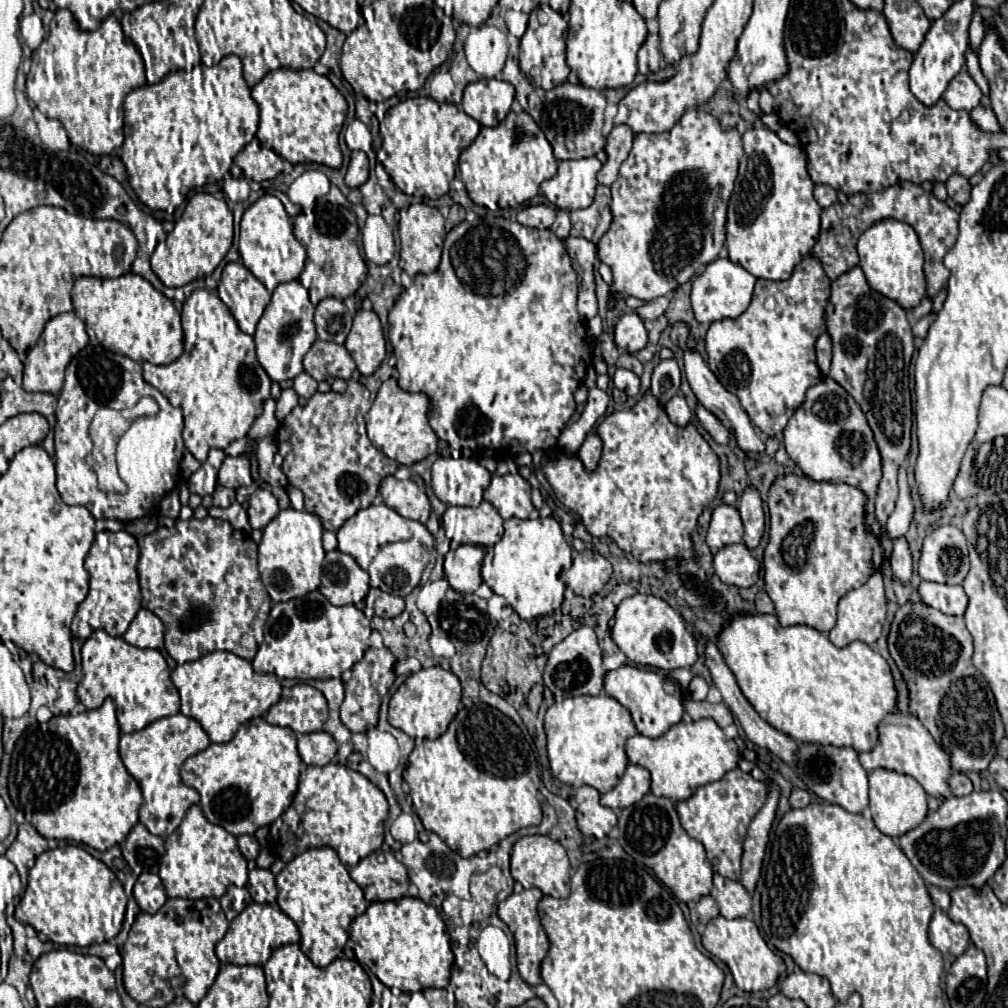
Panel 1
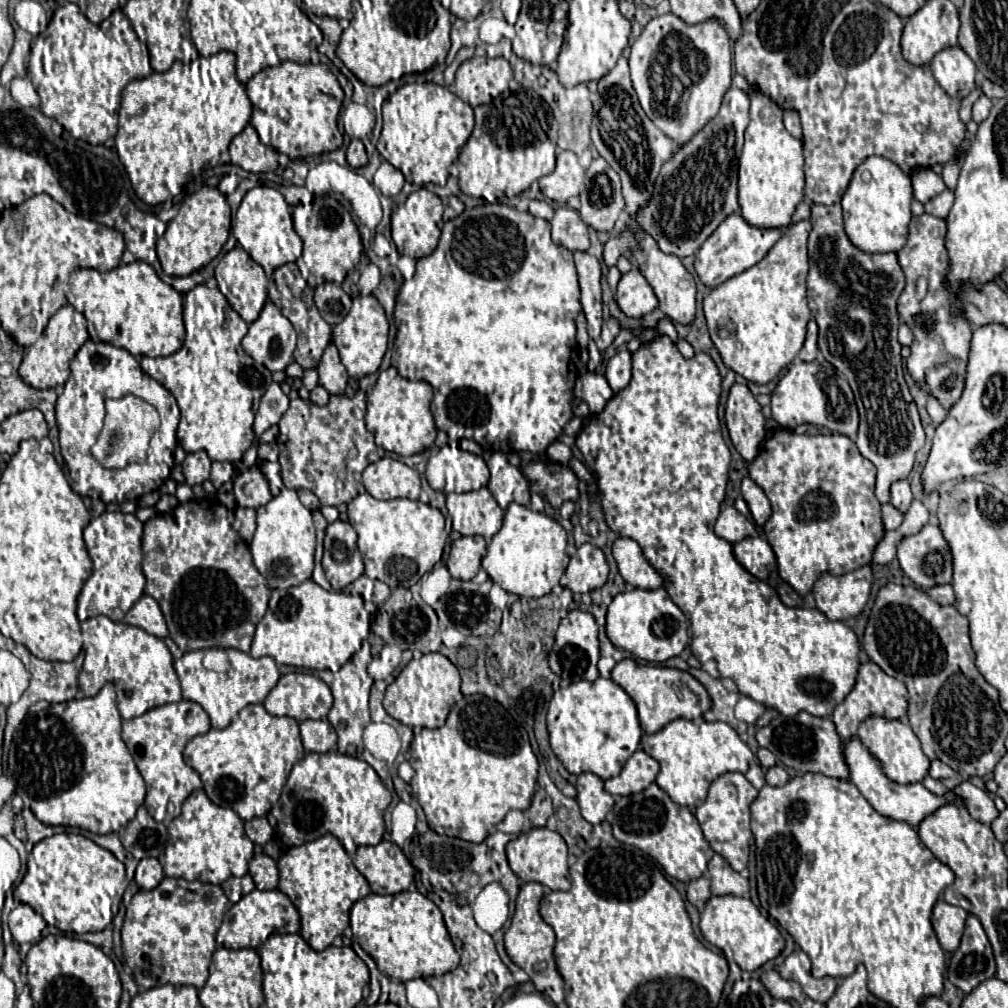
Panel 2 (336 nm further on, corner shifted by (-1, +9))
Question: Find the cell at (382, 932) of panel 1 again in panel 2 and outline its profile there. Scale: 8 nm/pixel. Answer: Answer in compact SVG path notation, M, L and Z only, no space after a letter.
M418 890L400 892L394 896L368 894L352 906L350 928L364 952L376 960L380 972L400 982L442 976L460 962L442 920L442 912Z

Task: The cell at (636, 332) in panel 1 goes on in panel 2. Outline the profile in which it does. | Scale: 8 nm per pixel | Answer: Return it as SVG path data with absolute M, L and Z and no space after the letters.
M634 266L628 274L622 274L616 290L616 302L628 318L644 318L658 306L658 300L638 266Z

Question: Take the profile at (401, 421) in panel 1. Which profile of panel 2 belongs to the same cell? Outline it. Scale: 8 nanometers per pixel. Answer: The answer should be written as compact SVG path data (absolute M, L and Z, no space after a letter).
M396 368L380 372L374 390L368 396L366 428L374 434L376 444L398 456L412 456L426 450L436 438L436 426L430 412L432 386L428 382L412 382L402 378Z

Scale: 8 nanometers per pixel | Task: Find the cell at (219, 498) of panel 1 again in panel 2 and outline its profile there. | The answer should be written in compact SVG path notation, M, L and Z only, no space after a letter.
M214 462L210 482L216 490L220 490L232 478L232 474L234 474L234 466L230 462Z

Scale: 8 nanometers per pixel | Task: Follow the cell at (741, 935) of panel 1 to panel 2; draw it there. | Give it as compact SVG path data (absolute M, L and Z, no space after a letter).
M712 896L712 900L708 900L708 904L702 912L700 930L712 946L716 946L720 950L730 948L734 954L734 962L742 970L748 970L748 972L754 972L768 960L776 958L784 948L784 938L778 932L778 928L760 914L760 910L752 904L750 898Z

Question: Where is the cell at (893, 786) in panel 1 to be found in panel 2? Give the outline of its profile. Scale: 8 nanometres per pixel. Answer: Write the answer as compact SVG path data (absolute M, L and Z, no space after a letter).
M872 716L864 724L860 724L858 738L864 744L864 748L870 752L870 756L878 760L884 774L892 782L914 784L914 782L922 782L924 776L928 774L930 760L924 756L916 734L912 732L912 728L906 720L884 720L884 718L874 718Z

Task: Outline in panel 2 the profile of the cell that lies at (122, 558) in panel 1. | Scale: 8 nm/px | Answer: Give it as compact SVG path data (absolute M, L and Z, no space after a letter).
M104 512L98 518L90 520L84 530L84 542L88 554L94 562L94 572L86 580L78 596L78 620L104 614L110 620L122 620L124 614L142 598L146 578L140 570L142 564L142 522L134 514L124 512Z

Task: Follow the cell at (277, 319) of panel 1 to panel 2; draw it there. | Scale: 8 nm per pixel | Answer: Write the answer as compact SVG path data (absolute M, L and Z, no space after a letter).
M268 300L260 316L250 324L250 330L242 340L242 348L270 372L286 370L286 366L294 362L292 352L296 348L296 330Z

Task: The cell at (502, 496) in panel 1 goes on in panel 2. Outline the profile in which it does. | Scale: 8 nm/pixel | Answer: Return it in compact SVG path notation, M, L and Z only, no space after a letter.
M492 454L492 458L488 460L488 468L492 474L488 490L494 494L502 510L506 510L512 502L522 506L530 504L530 484L522 470L508 462L506 454Z

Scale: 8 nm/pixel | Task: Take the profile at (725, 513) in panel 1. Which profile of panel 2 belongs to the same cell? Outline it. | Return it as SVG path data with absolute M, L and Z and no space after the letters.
M728 506L726 510L720 512L714 532L716 532L716 536L720 536L732 544L738 540L744 540L748 536L756 536L754 524L746 516L742 516L734 506Z

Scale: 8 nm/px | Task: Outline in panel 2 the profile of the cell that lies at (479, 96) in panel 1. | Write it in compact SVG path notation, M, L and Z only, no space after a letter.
M474 56L466 60L456 72L456 94L472 108L490 104L500 96L512 80L512 68L504 58Z

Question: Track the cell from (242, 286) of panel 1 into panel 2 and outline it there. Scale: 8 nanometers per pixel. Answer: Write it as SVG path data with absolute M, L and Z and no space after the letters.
M234 248L218 262L218 266L216 266L216 280L218 280L220 292L226 296L230 306L248 324L252 324L260 316L260 310L266 304L266 300L268 300L268 278L264 274L264 270L242 248Z

